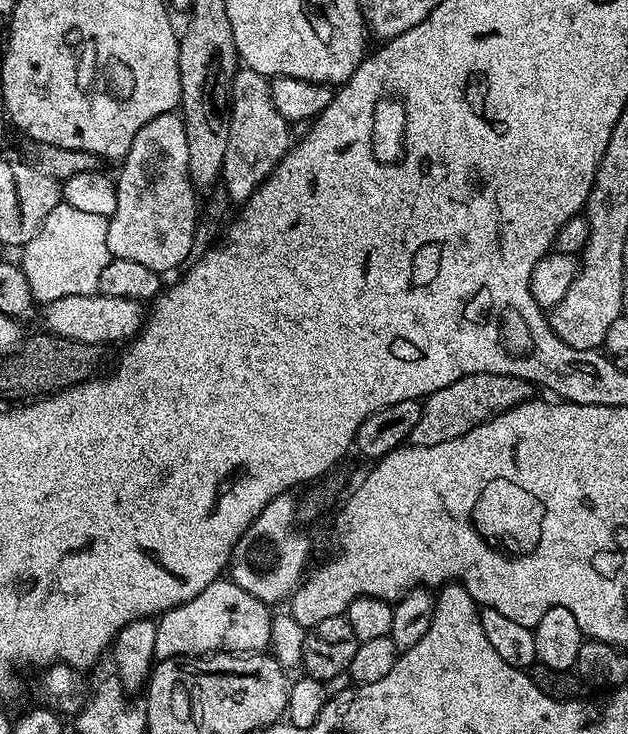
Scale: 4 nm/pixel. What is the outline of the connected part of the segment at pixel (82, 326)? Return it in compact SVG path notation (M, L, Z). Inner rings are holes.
M71 296L58 298L54 302L43 305L44 324L49 333L62 338L70 338L74 342L87 344L123 345L140 333L146 319L146 308L141 301L130 298L114 298L113 296Z

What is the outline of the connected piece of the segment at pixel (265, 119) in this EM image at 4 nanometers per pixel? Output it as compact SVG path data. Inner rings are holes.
M241 67L232 80L230 109L229 142L226 147L222 187L224 186L223 191L229 201L243 202L251 198L254 190L258 190L260 183L280 165L287 154L290 147L290 125L282 118L282 114L278 114L278 110L274 110L269 77L249 68Z

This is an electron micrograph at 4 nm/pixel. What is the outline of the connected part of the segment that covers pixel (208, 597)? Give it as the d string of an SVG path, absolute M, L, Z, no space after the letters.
M230 578L215 580L202 594L182 602L156 620L154 654L157 661L177 660L179 656L207 656L218 652L251 654L264 652L272 643L274 612L254 594L242 590Z

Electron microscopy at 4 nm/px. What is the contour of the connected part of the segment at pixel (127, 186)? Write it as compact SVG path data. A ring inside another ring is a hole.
M167 112L158 118L150 118L150 122L146 122L146 126L142 126L142 130L138 130L138 134L134 134L134 142L130 142L130 150L124 155L119 168L120 176L115 177L118 206L114 210L114 214L108 217L108 251L115 258L130 258L130 262L138 262L141 266L150 266L150 270L167 274L171 268L178 267L180 263L183 265L193 255L192 243L194 242L194 234L198 223L198 211L196 212L198 189L192 184L191 176L188 173L186 130L181 117L176 112Z

